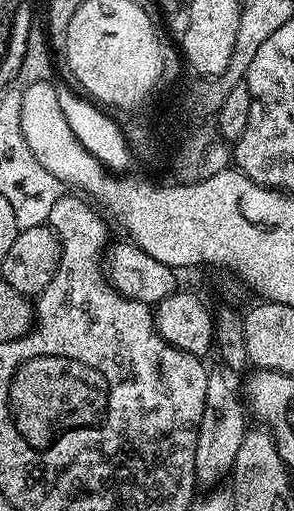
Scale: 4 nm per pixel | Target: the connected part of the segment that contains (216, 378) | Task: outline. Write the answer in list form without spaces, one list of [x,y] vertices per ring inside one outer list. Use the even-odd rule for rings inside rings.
[[[211,373],[208,377],[208,388],[204,392],[204,416],[200,416],[200,428],[196,436],[196,472],[195,479],[206,486],[218,482],[229,475],[234,468],[236,452],[248,429],[248,410],[243,399],[226,383],[225,373]]]

